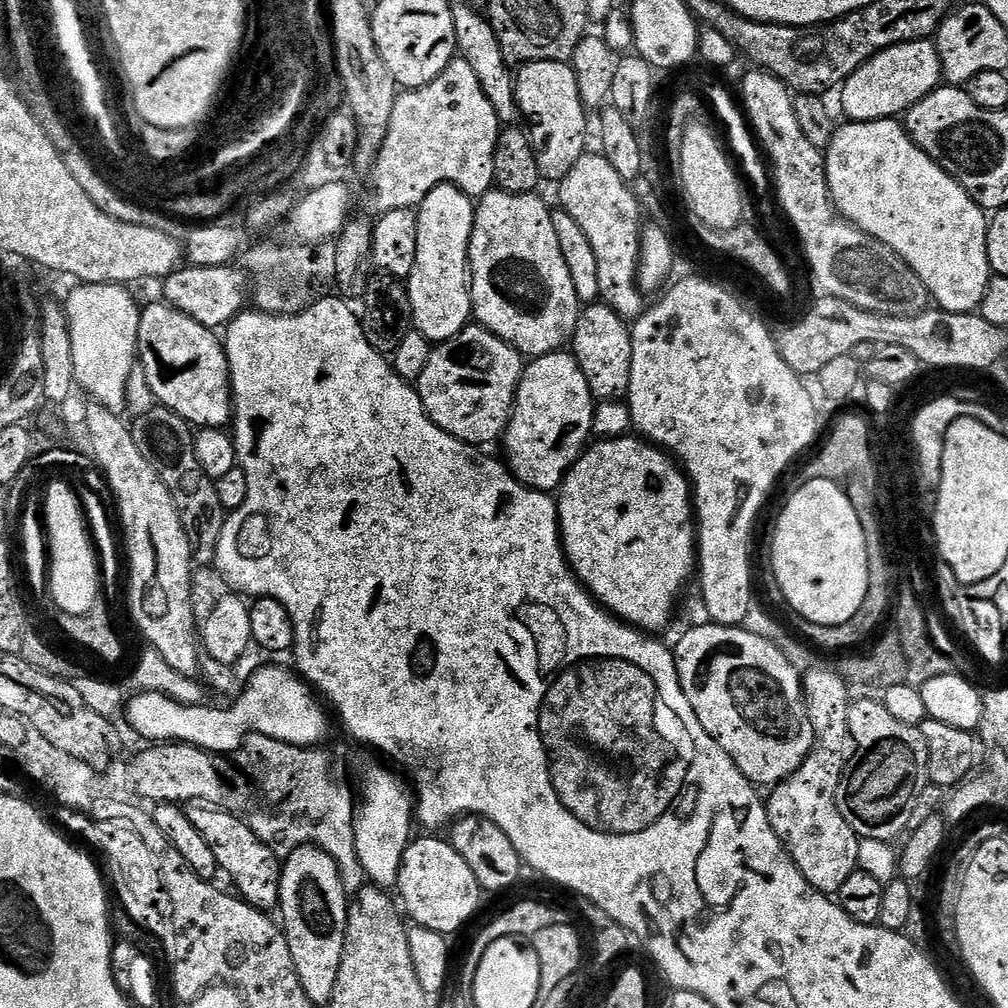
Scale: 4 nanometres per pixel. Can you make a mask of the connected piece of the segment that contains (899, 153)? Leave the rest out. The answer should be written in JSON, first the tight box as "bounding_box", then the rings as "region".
{"bounding_box":[824,119,994,312],"region":[[[899,119],[844,122],[832,134],[824,158],[832,203],[843,219],[878,238],[922,278],[929,297],[945,312],[976,312],[994,273],[988,261],[989,217],[949,172],[943,172],[915,142]]]}

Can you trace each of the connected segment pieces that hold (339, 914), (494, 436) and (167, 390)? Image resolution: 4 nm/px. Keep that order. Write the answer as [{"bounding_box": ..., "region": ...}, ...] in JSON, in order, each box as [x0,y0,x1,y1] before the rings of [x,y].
[{"bounding_box":[279,845,350,1006],"region":[[[302,845],[282,860],[279,919],[288,938],[290,958],[294,958],[298,978],[313,1006],[331,1005],[334,982],[338,982],[338,966],[342,962],[349,903],[350,896],[344,892],[339,867],[323,849]]]},{"bounding_box":[414,323,526,446],"region":[[[469,323],[457,336],[433,347],[426,370],[414,382],[428,417],[454,438],[473,446],[501,439],[508,428],[516,391],[526,367],[525,357],[514,346],[479,324]]]},{"bounding_box":[136,302,232,428],"region":[[[159,302],[160,304],[152,304],[149,308],[145,307],[140,314],[140,325],[138,326],[138,334],[136,335],[136,350],[138,353],[138,364],[144,373],[146,382],[150,382],[150,390],[156,395],[157,401],[163,407],[168,408],[171,412],[176,412],[182,419],[188,421],[189,425],[201,428],[224,428],[232,419],[232,377],[228,374],[228,359],[224,353],[224,345],[221,337],[215,331],[206,326],[202,326],[198,322],[194,322],[194,318],[190,318],[186,314],[182,314],[174,305],[167,302]]]}]

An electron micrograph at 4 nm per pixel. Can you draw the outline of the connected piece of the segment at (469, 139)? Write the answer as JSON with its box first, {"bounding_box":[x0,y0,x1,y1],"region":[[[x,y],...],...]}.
{"bounding_box":[370,58,502,212],"region":[[[453,58],[426,86],[404,90],[397,95],[394,114],[390,118],[390,130],[382,142],[382,150],[376,163],[370,169],[372,192],[376,195],[377,209],[380,212],[415,209],[434,190],[443,184],[454,184],[466,195],[479,198],[494,188],[494,150],[500,137],[502,125],[494,114],[486,94],[482,94],[482,82],[474,74],[470,62]]]}

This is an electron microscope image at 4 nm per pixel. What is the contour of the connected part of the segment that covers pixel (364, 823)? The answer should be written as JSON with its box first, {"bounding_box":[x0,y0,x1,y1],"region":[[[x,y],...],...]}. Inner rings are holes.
{"bounding_box":[356,768,414,888],"region":[[[368,768],[364,772],[364,801],[358,804],[356,819],[357,857],[365,868],[367,879],[375,887],[396,888],[400,877],[400,863],[413,839],[414,800],[404,784],[388,768]]]}

